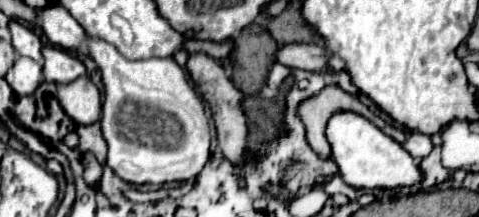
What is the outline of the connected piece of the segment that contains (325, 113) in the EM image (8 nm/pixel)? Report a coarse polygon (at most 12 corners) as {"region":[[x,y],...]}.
{"region":[[325,87],[299,107],[307,141],[321,159],[331,157],[329,117],[353,111],[403,143],[401,129],[385,123],[355,95]]}

